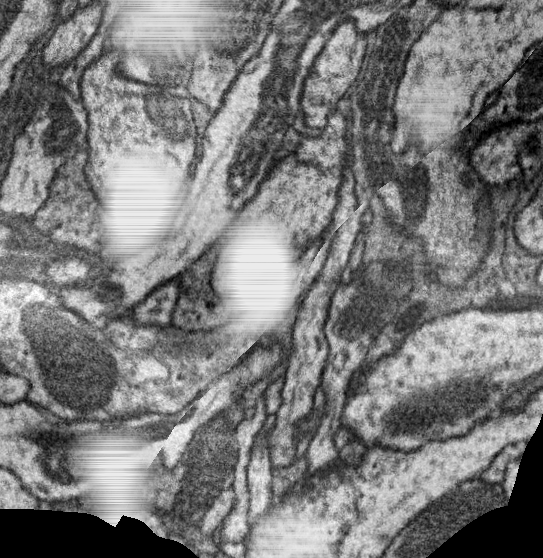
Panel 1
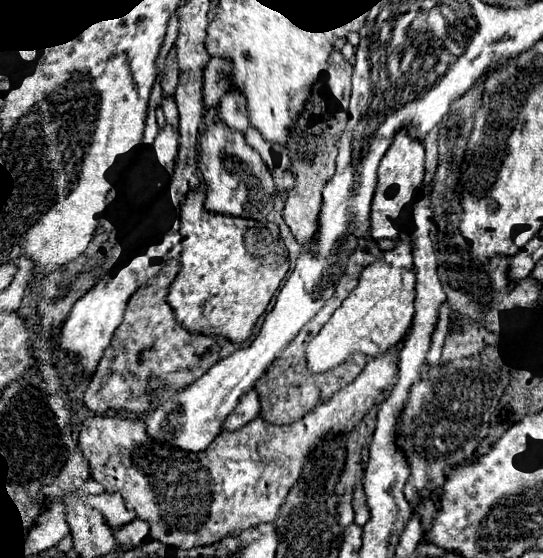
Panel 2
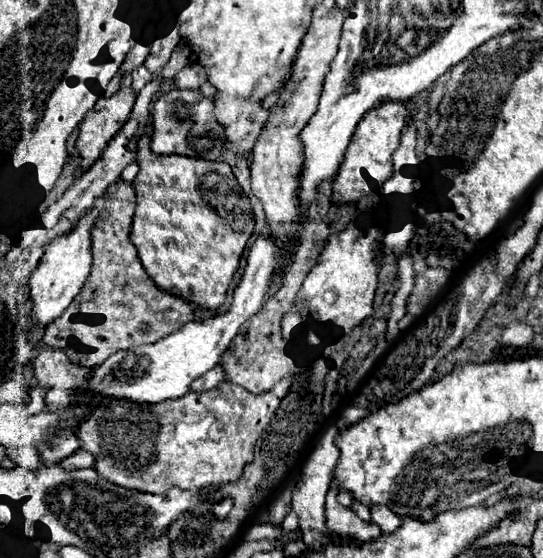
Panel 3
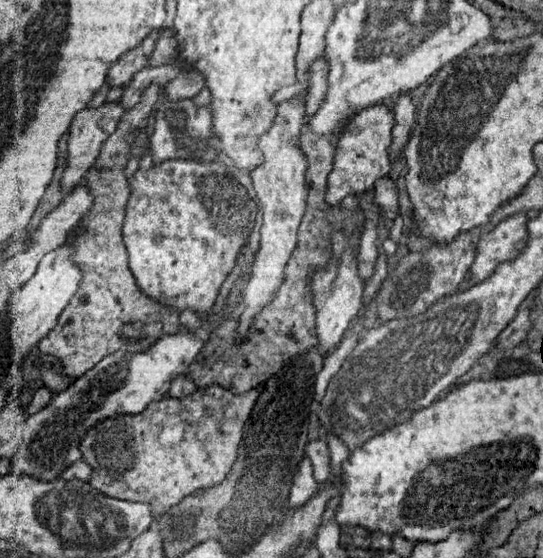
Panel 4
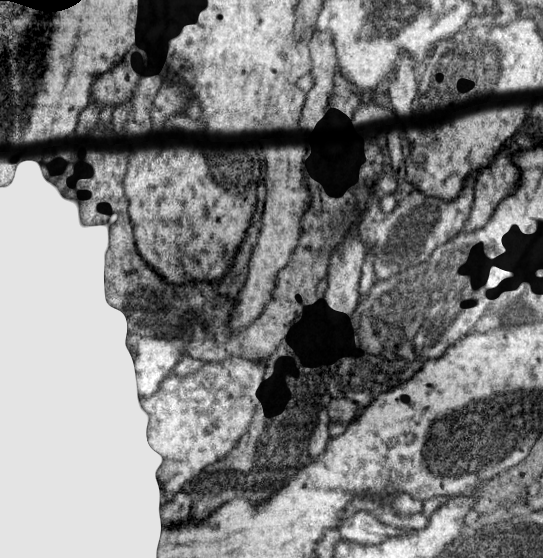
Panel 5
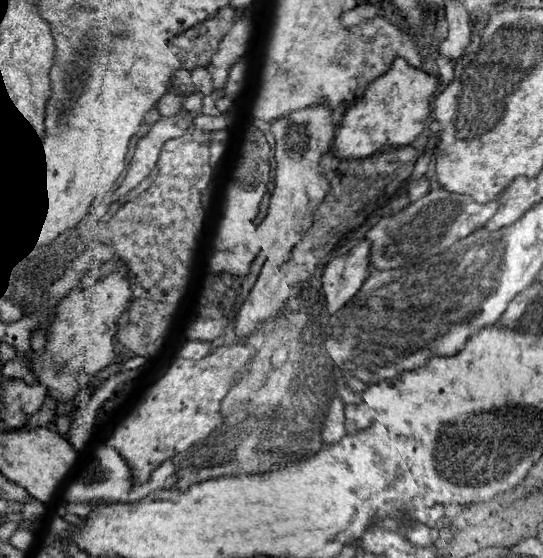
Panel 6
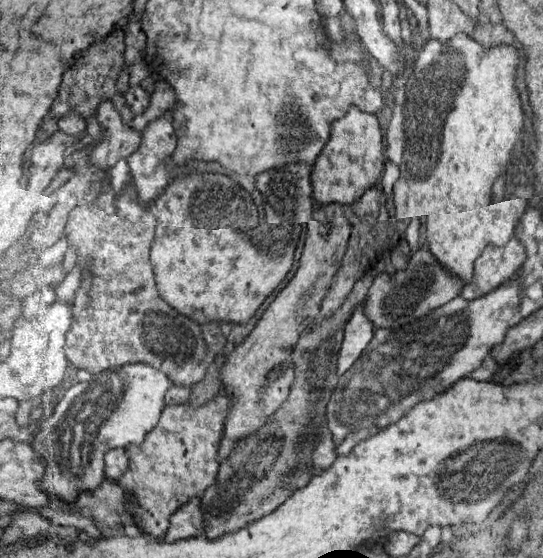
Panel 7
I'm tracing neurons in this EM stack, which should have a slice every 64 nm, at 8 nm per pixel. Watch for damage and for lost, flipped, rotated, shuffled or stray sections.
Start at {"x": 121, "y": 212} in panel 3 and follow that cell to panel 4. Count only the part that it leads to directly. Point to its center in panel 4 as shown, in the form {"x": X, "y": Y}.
{"x": 109, "y": 314}

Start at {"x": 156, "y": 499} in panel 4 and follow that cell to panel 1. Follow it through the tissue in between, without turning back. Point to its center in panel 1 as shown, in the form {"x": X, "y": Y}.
{"x": 78, "y": 371}

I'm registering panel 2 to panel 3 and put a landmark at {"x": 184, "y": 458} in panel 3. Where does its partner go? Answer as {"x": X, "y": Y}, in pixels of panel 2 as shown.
{"x": 228, "y": 508}

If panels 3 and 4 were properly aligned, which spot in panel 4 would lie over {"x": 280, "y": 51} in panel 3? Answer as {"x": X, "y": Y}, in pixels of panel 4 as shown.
{"x": 278, "y": 50}

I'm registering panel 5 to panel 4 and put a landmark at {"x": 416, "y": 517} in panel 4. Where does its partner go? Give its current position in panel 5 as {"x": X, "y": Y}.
{"x": 435, "y": 469}

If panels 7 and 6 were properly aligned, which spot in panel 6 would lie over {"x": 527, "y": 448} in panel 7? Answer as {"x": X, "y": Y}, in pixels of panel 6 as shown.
{"x": 539, "y": 423}

